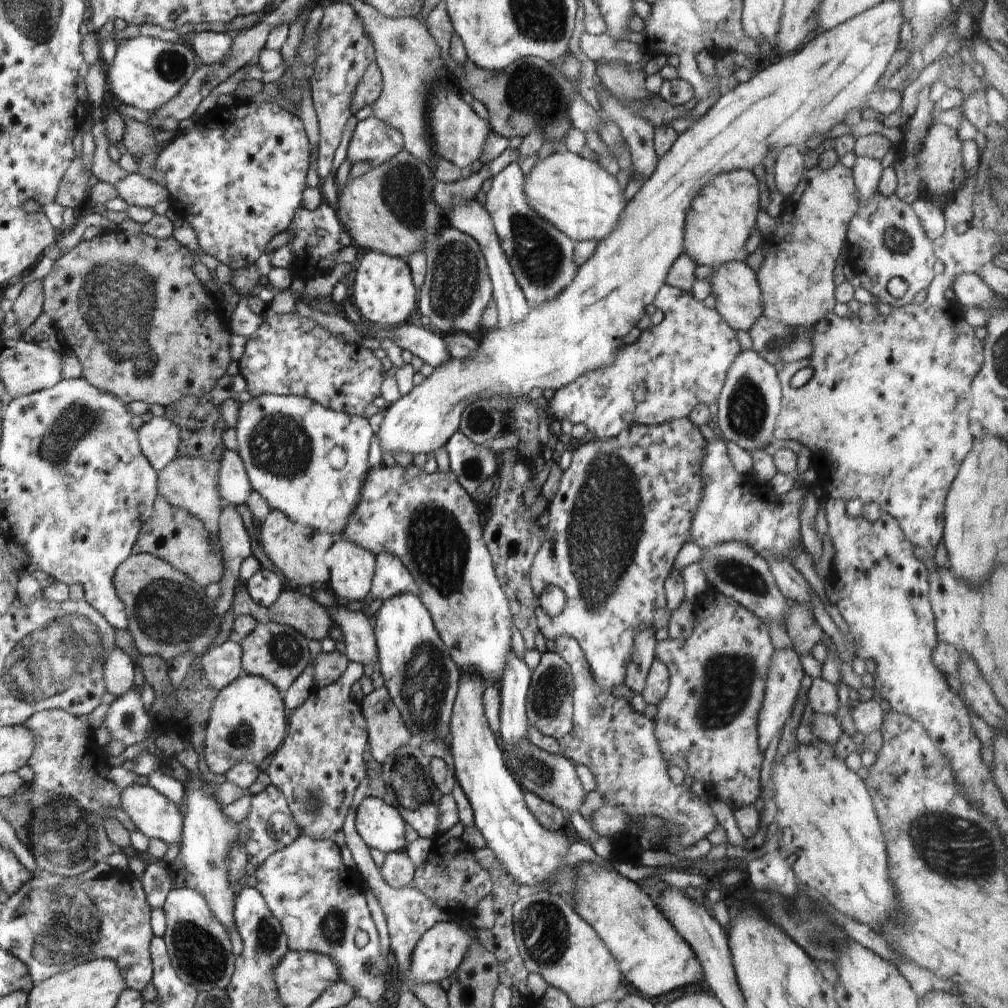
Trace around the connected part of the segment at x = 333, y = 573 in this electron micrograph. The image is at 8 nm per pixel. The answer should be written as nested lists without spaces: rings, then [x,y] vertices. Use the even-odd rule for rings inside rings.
[[[337,538],[328,552],[324,554],[324,562],[326,562],[328,571],[330,572],[330,578],[326,588],[331,588],[333,591],[332,594],[343,603],[363,601],[368,596],[370,588],[372,588],[376,555],[368,552],[362,546],[350,542],[350,540]]]

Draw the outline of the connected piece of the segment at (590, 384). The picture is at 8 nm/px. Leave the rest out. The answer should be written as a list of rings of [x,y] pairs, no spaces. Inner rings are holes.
[[[664,284],[664,286],[658,290],[656,298],[654,298],[652,304],[658,310],[661,310],[664,313],[664,320],[662,320],[658,326],[652,325],[649,328],[646,328],[646,330],[642,331],[640,338],[638,338],[636,342],[623,345],[623,347],[620,348],[620,352],[616,352],[616,358],[612,360],[612,364],[610,364],[610,366],[606,368],[600,368],[600,370],[594,370],[594,372],[586,372],[584,376],[580,376],[580,378],[574,380],[572,384],[568,384],[568,386],[564,386],[563,388],[560,388],[558,391],[556,391],[556,394],[554,394],[552,399],[549,401],[548,406],[549,413],[554,415],[556,420],[561,422],[566,419],[574,424],[584,424],[588,432],[590,432],[589,434],[592,434],[594,439],[610,440],[611,438],[616,438],[620,432],[624,431],[628,427],[631,427],[632,424],[666,424],[674,420],[680,420],[682,418],[689,417],[692,410],[698,406],[698,404],[706,404],[708,407],[710,404],[718,402],[718,396],[720,396],[724,382],[726,382],[726,374],[728,374],[730,366],[734,364],[736,356],[738,356],[738,354],[743,351],[738,341],[738,335],[736,334],[736,331],[728,326],[716,308],[707,308],[704,302],[700,302],[700,300],[696,300],[696,298],[692,296],[691,291],[679,290],[678,288],[674,288],[674,286]]]

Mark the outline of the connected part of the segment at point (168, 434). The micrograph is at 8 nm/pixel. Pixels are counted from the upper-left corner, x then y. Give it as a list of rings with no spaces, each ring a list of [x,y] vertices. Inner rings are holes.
[[[154,417],[139,429],[140,445],[152,468],[163,470],[178,457],[181,428],[165,417]]]

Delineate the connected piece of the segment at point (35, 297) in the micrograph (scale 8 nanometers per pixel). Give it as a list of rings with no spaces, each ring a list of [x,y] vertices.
[[[35,280],[24,286],[20,296],[16,298],[12,311],[16,315],[16,325],[20,330],[32,326],[32,322],[43,313],[44,292],[42,280]]]

